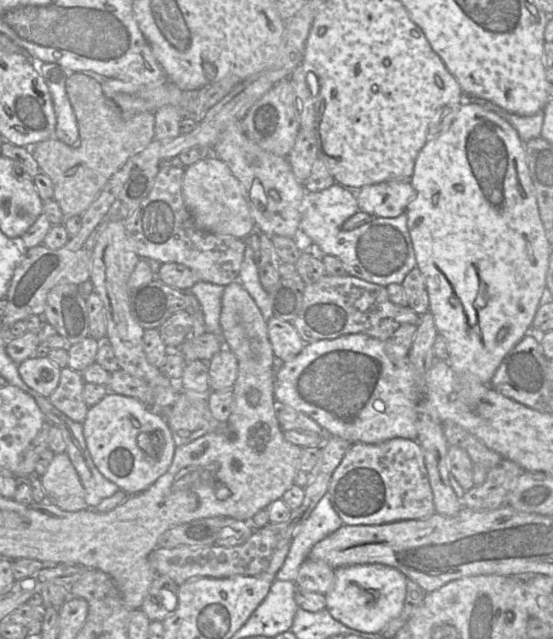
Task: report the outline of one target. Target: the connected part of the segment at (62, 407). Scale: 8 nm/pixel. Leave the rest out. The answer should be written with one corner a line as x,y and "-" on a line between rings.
69,367
61,368
60,380
48,400
71,420
83,423
89,406
83,400
85,381
81,373

